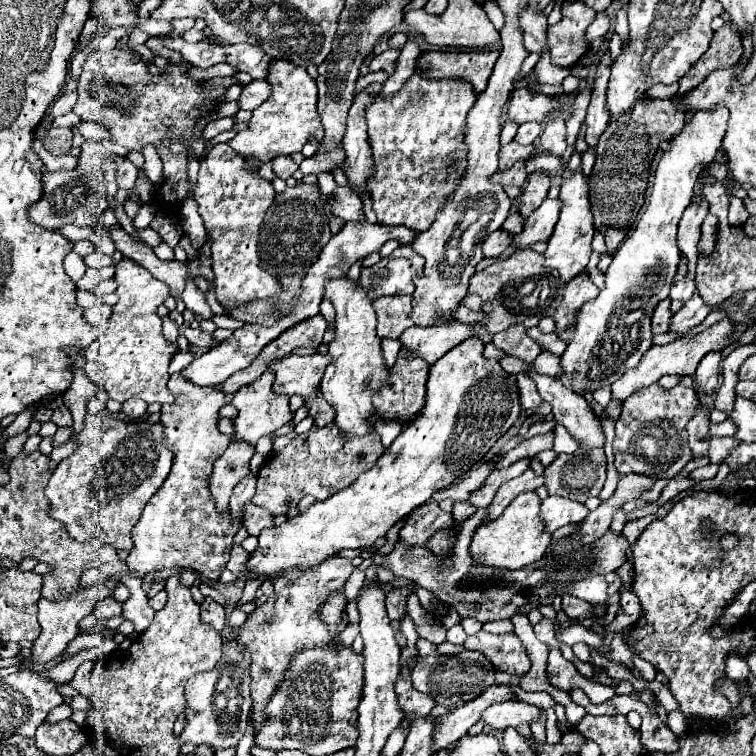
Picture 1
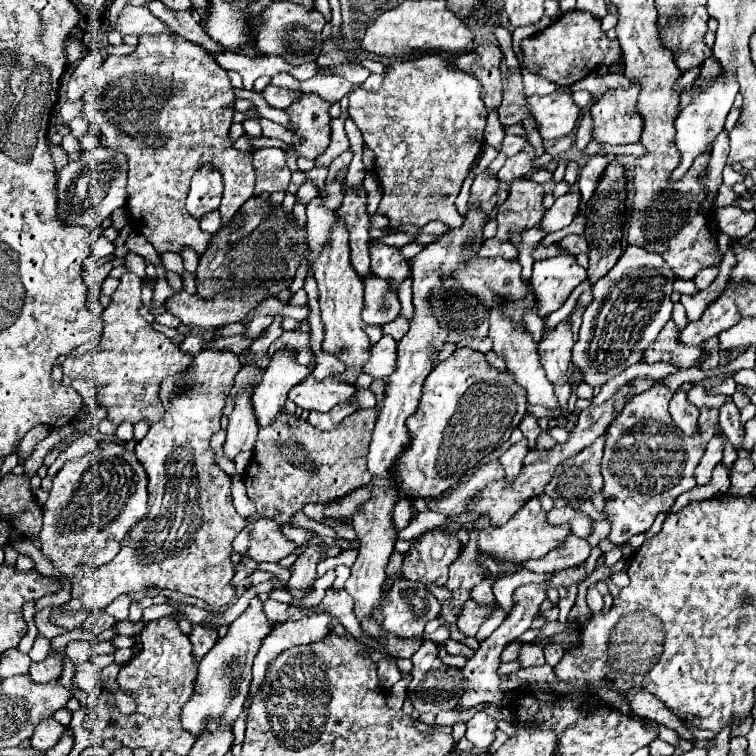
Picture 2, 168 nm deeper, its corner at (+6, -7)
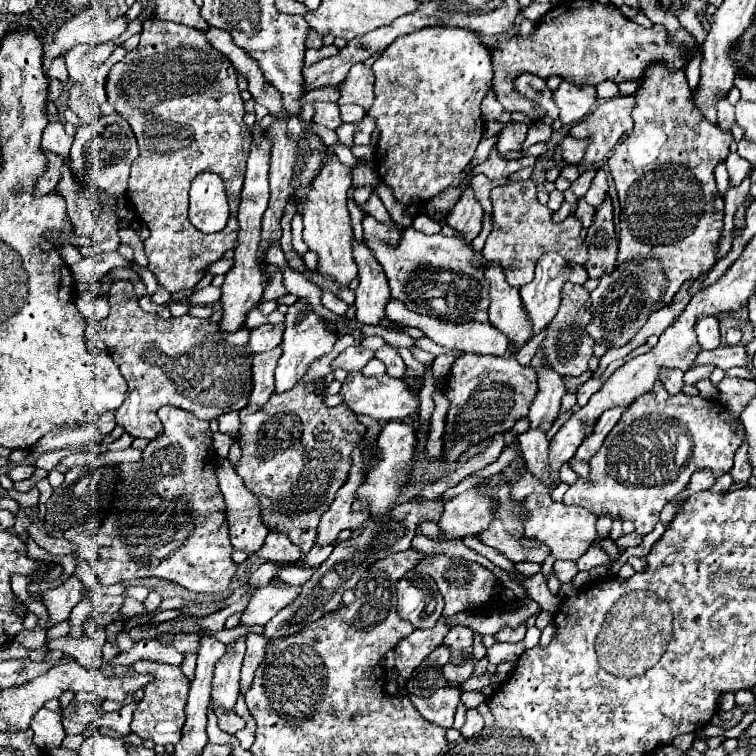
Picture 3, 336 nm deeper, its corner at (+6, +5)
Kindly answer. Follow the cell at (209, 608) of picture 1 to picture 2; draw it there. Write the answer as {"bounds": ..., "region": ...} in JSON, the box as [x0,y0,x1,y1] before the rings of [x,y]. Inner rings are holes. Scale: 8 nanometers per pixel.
{"bounds":[190,624,218,662],"region":[[[192,624],[192,632],[190,632],[190,644],[192,644],[192,654],[196,656],[196,660],[200,662],[204,658],[204,654],[212,648],[212,644],[216,644],[218,640],[218,632],[212,626],[204,626],[204,624]]]}

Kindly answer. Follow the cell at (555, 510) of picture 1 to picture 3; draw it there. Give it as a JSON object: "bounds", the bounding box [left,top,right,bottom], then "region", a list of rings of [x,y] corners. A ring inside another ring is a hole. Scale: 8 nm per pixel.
{"bounds":[564,380,742,536],"region":[[[656,380],[654,388],[644,396],[638,396],[628,412],[624,412],[624,416],[620,418],[620,424],[616,424],[616,428],[612,428],[612,432],[606,436],[602,448],[590,458],[590,474],[586,478],[578,478],[568,488],[564,504],[588,508],[598,516],[612,514],[612,518],[620,516],[622,520],[632,520],[636,524],[636,532],[646,536],[654,530],[662,508],[676,500],[678,492],[688,486],[694,472],[712,470],[714,478],[730,472],[734,464],[734,454],[742,444],[742,434],[736,434],[736,428],[738,422],[732,418],[728,408],[724,408],[724,404],[706,400],[702,396],[672,396],[666,392],[660,380]]]}

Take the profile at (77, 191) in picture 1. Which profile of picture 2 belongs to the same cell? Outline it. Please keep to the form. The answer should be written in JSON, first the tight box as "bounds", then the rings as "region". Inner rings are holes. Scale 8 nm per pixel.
{"bounds":[56,146,128,228],"region":[[[102,146],[84,152],[80,162],[68,162],[58,172],[56,180],[58,220],[66,226],[68,224],[80,224],[86,228],[100,226],[104,218],[108,218],[116,208],[122,208],[126,204],[126,172],[128,164],[124,156],[118,156],[116,152],[106,150]]]}

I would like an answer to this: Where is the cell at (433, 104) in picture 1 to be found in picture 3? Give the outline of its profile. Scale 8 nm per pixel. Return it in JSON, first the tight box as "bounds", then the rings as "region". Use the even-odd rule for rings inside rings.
{"bounds":[368,26,494,206],"region":[[[428,26],[408,36],[400,36],[396,42],[392,42],[374,62],[372,70],[376,82],[374,104],[368,116],[374,116],[380,128],[380,140],[374,146],[374,162],[378,174],[388,186],[392,186],[398,202],[402,202],[404,206],[422,204],[446,190],[474,158],[484,130],[480,102],[484,100],[488,84],[494,76],[490,50],[472,30]]]}

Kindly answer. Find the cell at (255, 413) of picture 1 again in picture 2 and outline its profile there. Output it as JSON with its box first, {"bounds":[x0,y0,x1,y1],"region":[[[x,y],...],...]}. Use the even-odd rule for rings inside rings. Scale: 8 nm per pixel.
{"bounds":[252,350,314,426],"region":[[[278,350],[270,360],[266,374],[252,392],[252,408],[258,426],[270,426],[282,412],[288,388],[304,380],[314,366],[300,366],[292,360],[292,350]]]}

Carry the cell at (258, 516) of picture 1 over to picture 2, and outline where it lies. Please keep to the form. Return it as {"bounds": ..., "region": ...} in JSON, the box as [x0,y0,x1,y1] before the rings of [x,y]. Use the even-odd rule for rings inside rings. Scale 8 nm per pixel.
{"bounds":[234,518,296,562],"region":[[[260,518],[258,522],[246,526],[234,540],[234,550],[238,554],[252,556],[256,562],[278,562],[294,548],[296,544],[284,538],[276,520],[270,518]]]}

